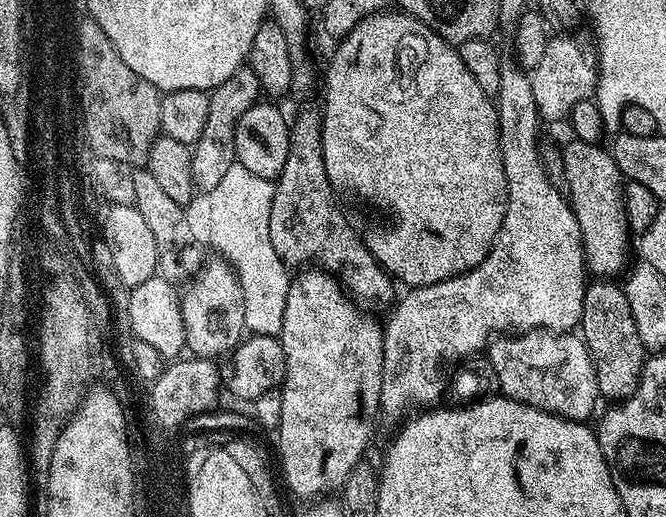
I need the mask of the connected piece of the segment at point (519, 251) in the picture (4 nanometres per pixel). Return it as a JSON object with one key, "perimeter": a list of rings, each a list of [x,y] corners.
{"perimeter":[[[519,66],[511,67],[502,67],[502,82],[494,97],[508,187],[508,205],[500,233],[496,235],[484,261],[476,268],[471,268],[462,276],[405,291],[405,296],[403,293],[395,301],[391,309],[392,317],[388,325],[385,323],[382,328],[384,369],[380,412],[388,420],[400,422],[413,410],[428,410],[439,405],[440,395],[446,392],[446,369],[469,356],[477,355],[493,339],[494,334],[504,334],[509,330],[540,329],[568,334],[580,323],[586,287],[582,230],[565,193],[554,190],[540,157],[542,121],[534,102],[531,75]]]}

